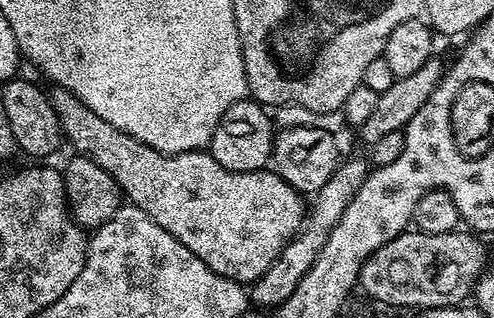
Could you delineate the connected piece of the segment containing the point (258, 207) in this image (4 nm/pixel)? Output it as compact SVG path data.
M53 87L48 94L51 107L55 107L55 115L59 115L64 140L68 144L70 141L80 156L99 163L99 167L103 167L103 171L115 179L117 188L127 198L128 204L159 223L163 231L183 243L187 251L194 252L215 275L238 283L255 282L265 274L267 267L271 267L271 263L275 263L287 242L301 232L307 216L306 202L301 202L304 201L302 194L275 171L227 171L227 167L219 167L219 163L215 163L210 153L199 149L186 153L160 153L147 143L111 127L107 119L99 119L95 111L88 109L75 94L66 89Z

